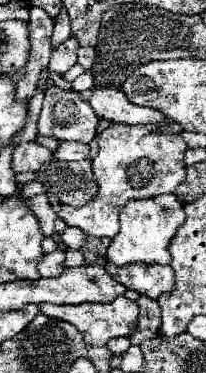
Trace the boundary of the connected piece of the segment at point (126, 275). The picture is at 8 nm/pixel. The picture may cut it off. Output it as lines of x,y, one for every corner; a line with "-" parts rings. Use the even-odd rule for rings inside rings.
105,260
105,270
125,288
149,298
159,298
163,292
169,292
175,282
171,266
149,266
139,262
129,266
113,266

